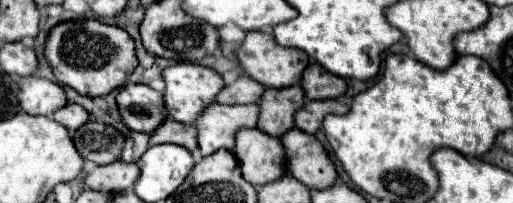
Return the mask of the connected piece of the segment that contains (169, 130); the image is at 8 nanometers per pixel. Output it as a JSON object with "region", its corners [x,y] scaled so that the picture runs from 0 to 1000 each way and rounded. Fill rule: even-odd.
{"region":[[[320,591],[296,660],[292,660],[292,719],[304,709],[347,709],[366,739],[382,739],[382,631],[370,611],[347,611],[343,591]]]}

